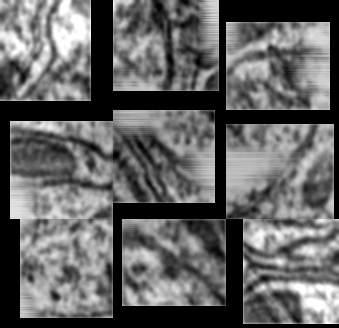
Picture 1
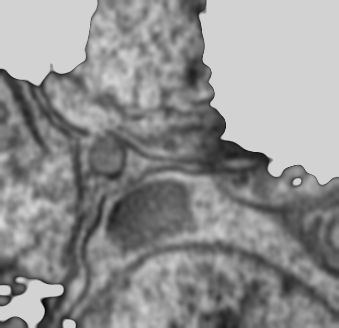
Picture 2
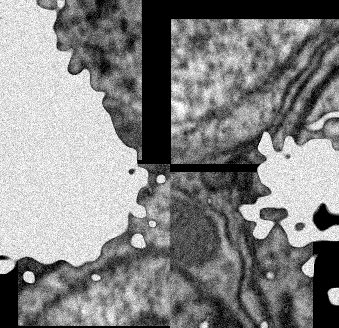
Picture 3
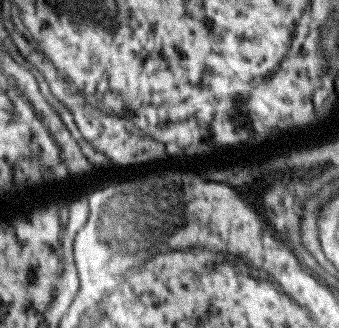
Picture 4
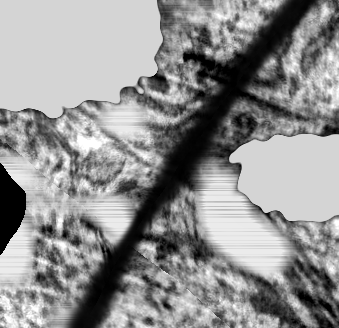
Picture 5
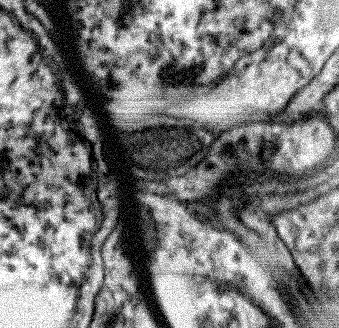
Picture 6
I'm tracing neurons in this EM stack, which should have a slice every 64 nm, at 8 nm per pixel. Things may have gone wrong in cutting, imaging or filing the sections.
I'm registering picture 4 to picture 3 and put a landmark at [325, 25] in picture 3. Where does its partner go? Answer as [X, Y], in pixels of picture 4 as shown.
[35, 48]

